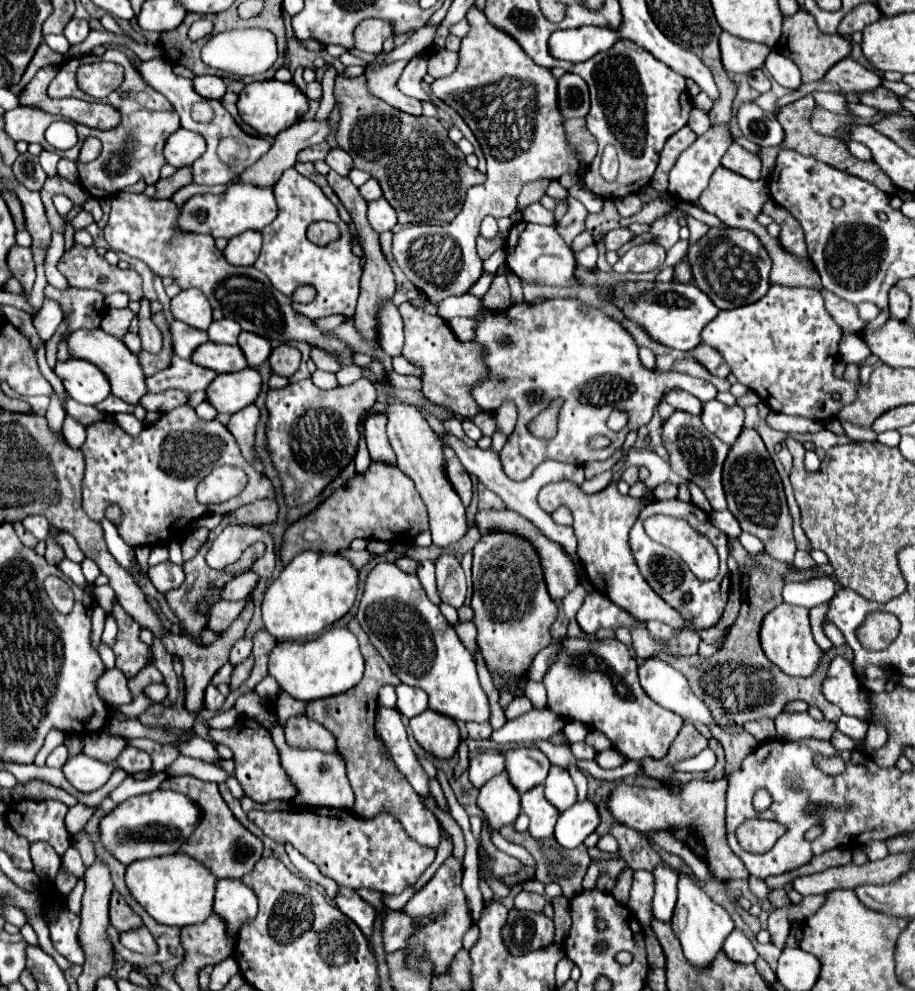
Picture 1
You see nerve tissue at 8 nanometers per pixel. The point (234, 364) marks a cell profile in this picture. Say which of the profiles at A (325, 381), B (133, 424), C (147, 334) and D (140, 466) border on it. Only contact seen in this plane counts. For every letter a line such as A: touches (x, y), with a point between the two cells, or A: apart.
A: apart
B: apart
C: apart
D: apart

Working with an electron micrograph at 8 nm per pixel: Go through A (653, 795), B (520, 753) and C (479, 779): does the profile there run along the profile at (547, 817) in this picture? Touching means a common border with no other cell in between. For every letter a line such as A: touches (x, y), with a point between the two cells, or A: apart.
A: apart
B: touches (531, 787)
C: apart

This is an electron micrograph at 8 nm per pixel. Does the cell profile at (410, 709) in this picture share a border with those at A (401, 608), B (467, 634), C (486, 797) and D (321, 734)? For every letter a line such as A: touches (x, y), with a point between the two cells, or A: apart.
A: touches (419, 688)
B: apart
C: apart
D: apart

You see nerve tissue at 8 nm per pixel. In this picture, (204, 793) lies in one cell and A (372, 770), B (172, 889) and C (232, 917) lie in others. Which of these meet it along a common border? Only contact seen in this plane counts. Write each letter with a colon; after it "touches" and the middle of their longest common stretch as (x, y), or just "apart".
A: apart
B: touches (202, 863)
C: touches (229, 878)

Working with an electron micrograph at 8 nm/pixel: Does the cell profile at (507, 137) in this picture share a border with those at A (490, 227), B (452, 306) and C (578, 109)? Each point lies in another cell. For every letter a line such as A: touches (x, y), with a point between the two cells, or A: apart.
A: touches (483, 219)
B: touches (446, 298)
C: touches (557, 100)

